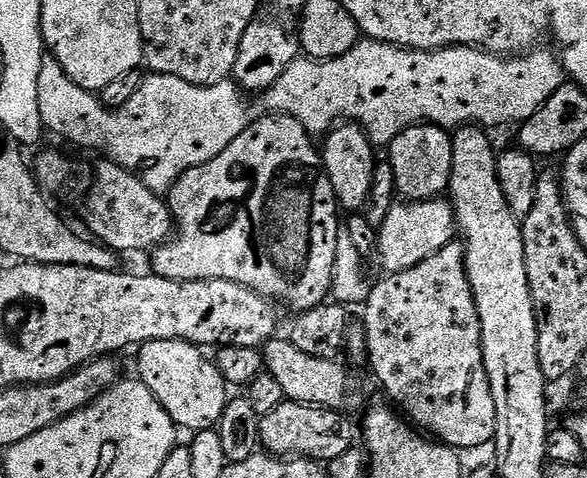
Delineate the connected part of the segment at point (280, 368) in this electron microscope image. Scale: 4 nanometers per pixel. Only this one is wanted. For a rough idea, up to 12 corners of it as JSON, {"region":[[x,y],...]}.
{"region":[[288,338],[264,345],[265,369],[290,404],[350,410],[361,384],[340,359]]}

